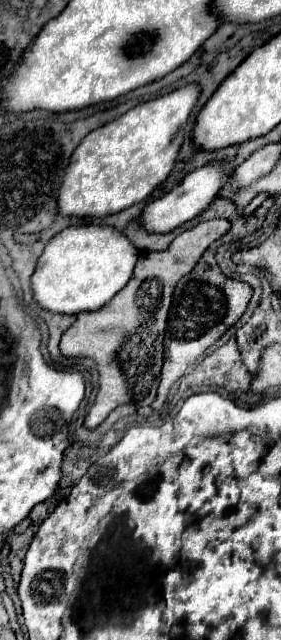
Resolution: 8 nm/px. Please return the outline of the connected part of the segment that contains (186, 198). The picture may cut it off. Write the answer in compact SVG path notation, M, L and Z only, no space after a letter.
M211 163L205 165L201 169L195 169L193 173L189 173L177 187L173 187L169 193L157 197L157 199L149 199L141 211L141 215L137 217L137 223L147 231L147 233L169 233L175 227L183 225L185 221L193 219L195 215L199 215L201 211L207 209L207 205L215 199L217 191L221 189L221 185L225 183L225 167L219 163Z

